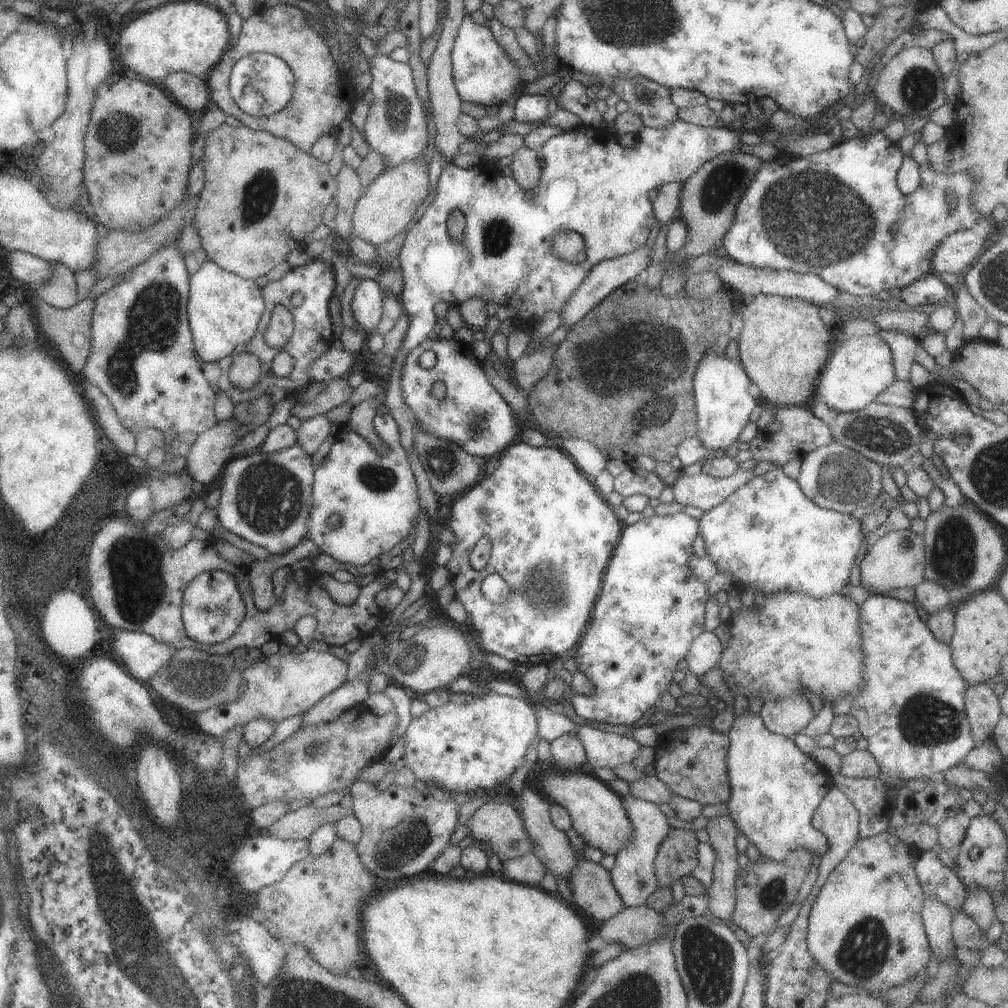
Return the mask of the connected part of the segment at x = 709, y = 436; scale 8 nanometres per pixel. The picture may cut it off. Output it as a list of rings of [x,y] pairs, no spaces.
[[[708,352],[700,364],[698,364],[698,370],[694,374],[694,388],[693,395],[696,405],[697,421],[696,426],[698,434],[696,438],[700,440],[700,444],[708,450],[708,453],[724,454],[728,446],[732,446],[734,442],[738,440],[738,436],[742,432],[742,429],[749,422],[750,414],[754,410],[760,399],[755,399],[748,392],[748,385],[751,383],[749,376],[744,370],[744,366],[741,361],[736,361],[726,356],[725,352],[722,354],[716,354],[716,352]]]

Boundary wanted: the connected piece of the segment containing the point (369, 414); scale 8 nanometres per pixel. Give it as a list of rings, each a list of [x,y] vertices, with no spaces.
[[[368,398],[354,406],[348,422],[345,423],[348,430],[354,430],[356,434],[362,435],[380,455],[386,453],[386,445],[378,438],[372,424],[373,416],[376,414],[376,407],[379,404],[378,398]]]

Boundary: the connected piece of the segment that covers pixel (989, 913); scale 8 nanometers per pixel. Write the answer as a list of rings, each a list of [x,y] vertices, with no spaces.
[[[984,888],[970,890],[961,906],[961,910],[971,916],[972,920],[980,926],[980,930],[985,933],[997,920],[994,908],[994,900],[990,892]]]

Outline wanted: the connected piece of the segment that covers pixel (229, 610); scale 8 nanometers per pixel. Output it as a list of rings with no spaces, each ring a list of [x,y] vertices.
[[[214,569],[202,572],[188,584],[181,604],[181,620],[186,635],[199,643],[216,644],[228,640],[246,618],[246,606],[230,572]]]

